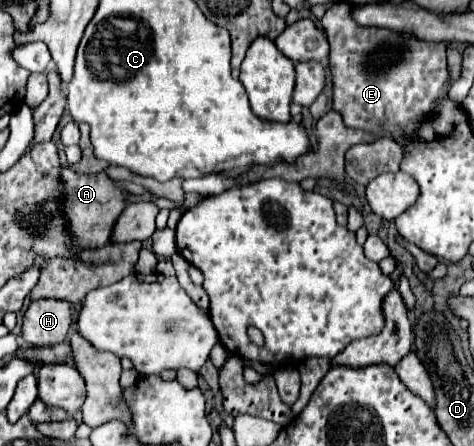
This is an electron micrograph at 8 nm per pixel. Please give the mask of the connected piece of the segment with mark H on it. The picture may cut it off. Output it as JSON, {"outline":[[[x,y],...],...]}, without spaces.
{"outline":[[[36,300],[22,318],[22,340],[28,346],[54,346],[72,330],[74,316],[64,300]]]}

